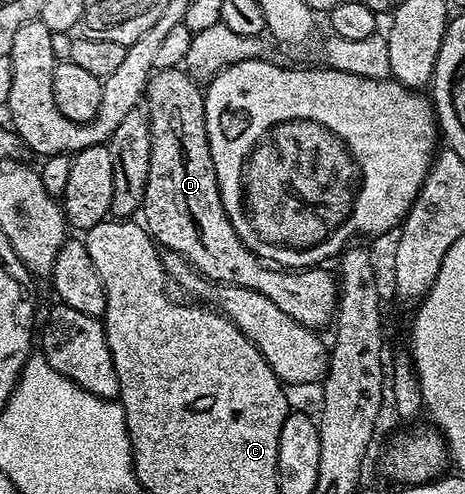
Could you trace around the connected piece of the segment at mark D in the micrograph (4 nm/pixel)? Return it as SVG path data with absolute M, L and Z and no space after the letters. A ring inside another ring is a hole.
M171 67L165 71L156 71L152 78L148 80L148 90L146 92L146 110L148 120L150 121L150 133L152 134L152 144L150 145L150 177L146 181L146 197L144 198L144 206L142 208L143 222L146 224L146 230L161 248L173 255L180 256L184 262L188 263L193 270L204 276L207 280L216 285L244 286L246 289L253 290L266 297L269 301L274 301L282 312L292 317L300 326L309 327L311 329L319 329L333 322L334 316L338 310L338 279L335 274L332 275L327 270L327 266L306 267L303 269L281 269L275 265L265 265L256 254L246 249L246 245L242 245L242 241L238 237L238 233L234 229L234 225L230 225L226 209L222 205L222 197L218 189L218 177L214 169L214 161L210 153L210 141L206 133L206 117L204 116L204 91L201 84L187 70Z

